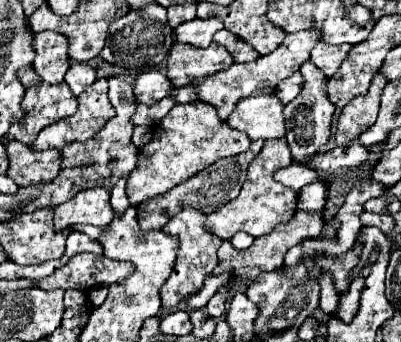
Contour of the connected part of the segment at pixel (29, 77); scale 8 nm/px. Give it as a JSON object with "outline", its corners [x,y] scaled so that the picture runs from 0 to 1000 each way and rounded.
{"outline":[[[55,196],[45,231],[50,231],[50,243],[55,243],[65,260],[80,254],[80,249],[90,249],[90,243],[105,243],[105,231],[90,219],[90,208],[85,208],[80,196]]]}

